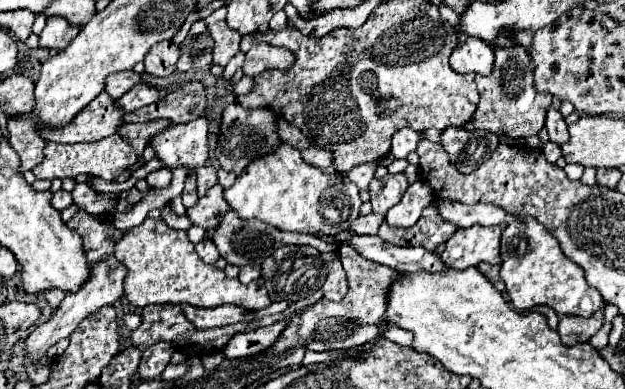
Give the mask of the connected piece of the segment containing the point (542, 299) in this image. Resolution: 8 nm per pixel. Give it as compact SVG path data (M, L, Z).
M436 200L434 203L437 207L440 216L448 222L452 222L458 228L470 228L472 224L479 224L482 226L505 225L506 228L502 232L502 268L500 268L500 278L506 282L506 292L508 298L512 302L512 306L516 310L530 310L532 306L544 304L550 306L558 316L582 316L588 318L592 316L600 304L602 304L602 296L596 288L592 288L586 278L584 278L584 270L570 262L570 258L566 258L558 246L558 240L552 238L552 234L540 224L535 218L515 217L508 214L502 208L496 208L494 204L462 204L453 201Z

